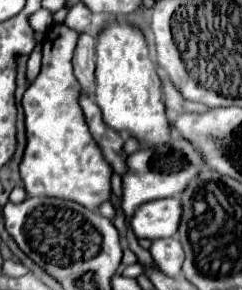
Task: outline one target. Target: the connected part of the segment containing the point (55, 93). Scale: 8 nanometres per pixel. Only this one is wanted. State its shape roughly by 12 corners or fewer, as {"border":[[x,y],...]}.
{"border":[[53,25],[23,95],[29,197],[109,201],[111,167],[79,111],[73,49]]}

